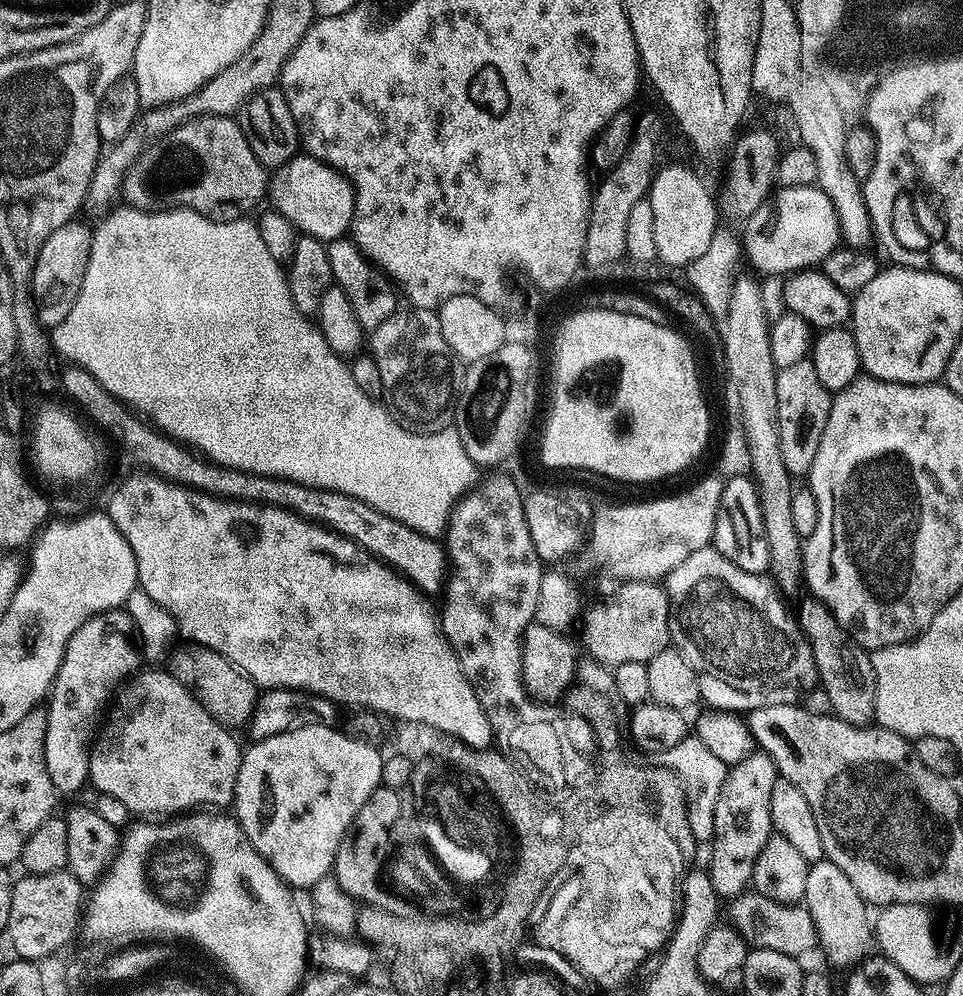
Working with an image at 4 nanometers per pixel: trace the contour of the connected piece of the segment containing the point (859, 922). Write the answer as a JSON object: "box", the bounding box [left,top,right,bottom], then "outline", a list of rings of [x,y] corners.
{"box":[803,858,876,968],"outline":[[[826,858],[815,861],[808,869],[803,901],[815,924],[819,949],[824,950],[832,965],[852,968],[871,955],[876,943],[869,907],[838,866]]]}

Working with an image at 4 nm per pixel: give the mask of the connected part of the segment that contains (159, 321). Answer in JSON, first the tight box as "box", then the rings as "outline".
{"box":[51,207,478,537],"outline":[[[113,207],[113,212],[100,225],[95,225],[90,262],[86,266],[78,298],[74,306],[70,306],[70,314],[66,314],[66,318],[62,318],[62,322],[51,329],[53,349],[57,353],[61,352],[75,367],[85,368],[111,396],[143,414],[157,429],[199,450],[215,463],[243,472],[253,472],[259,476],[282,476],[286,480],[297,480],[311,488],[329,488],[335,492],[350,494],[374,506],[374,510],[418,530],[424,536],[443,537],[448,527],[448,517],[451,516],[457,500],[478,478],[478,466],[472,461],[470,454],[466,454],[466,446],[462,446],[462,438],[455,426],[443,428],[440,432],[413,434],[390,415],[383,403],[371,401],[362,394],[362,390],[354,382],[349,361],[330,350],[319,327],[310,322],[309,317],[303,316],[298,306],[294,306],[285,269],[281,261],[270,258],[270,253],[262,242],[262,234],[251,219],[211,220],[187,210],[139,212],[136,208],[119,207]]]}

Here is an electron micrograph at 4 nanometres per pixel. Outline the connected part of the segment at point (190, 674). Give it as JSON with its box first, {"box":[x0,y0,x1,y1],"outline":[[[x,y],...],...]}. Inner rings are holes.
{"box":[167,642,258,729],"outline":[[[191,642],[181,643],[181,648],[173,647],[167,657],[167,667],[190,694],[211,714],[223,728],[243,729],[252,716],[256,705],[258,686],[243,672],[238,671],[222,654]]]}

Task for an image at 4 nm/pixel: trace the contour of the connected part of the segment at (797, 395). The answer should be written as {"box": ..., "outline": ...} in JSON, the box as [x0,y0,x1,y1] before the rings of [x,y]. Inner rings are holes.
{"box":[776,359,833,478],"outline":[[[811,359],[793,362],[779,369],[776,374],[776,393],[782,462],[786,462],[786,470],[793,478],[807,477],[814,466],[814,454],[818,454],[818,442],[822,442],[822,434],[826,430],[826,418],[830,418],[833,393],[822,386]]]}

